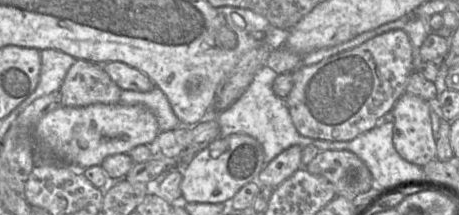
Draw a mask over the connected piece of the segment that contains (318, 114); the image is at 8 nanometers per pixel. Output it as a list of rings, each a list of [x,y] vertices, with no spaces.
[[[392,30],[319,63],[300,65],[292,72],[293,87],[285,101],[301,135],[349,141],[374,128],[383,119],[390,118],[396,102],[406,92],[412,72],[410,38],[403,30]]]

